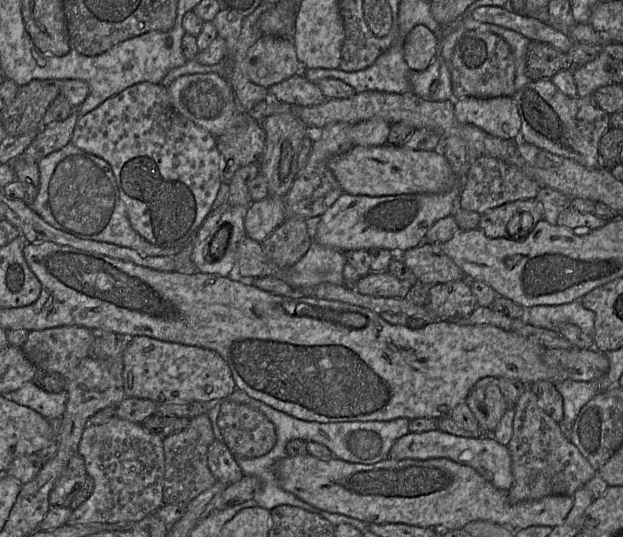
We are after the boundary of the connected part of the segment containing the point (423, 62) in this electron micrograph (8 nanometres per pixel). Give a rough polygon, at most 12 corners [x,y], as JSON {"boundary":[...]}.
{"boundary":[[416,25],[405,38],[410,70],[425,70],[439,55],[438,37]]}

